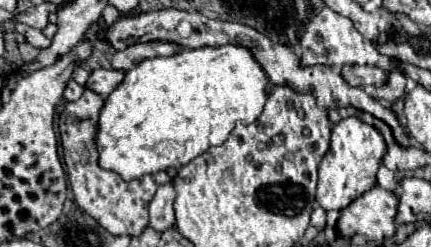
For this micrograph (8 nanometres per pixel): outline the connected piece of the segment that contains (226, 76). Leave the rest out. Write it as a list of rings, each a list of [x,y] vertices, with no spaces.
[[[223,44],[203,48],[183,48],[167,58],[143,60],[125,74],[125,80],[109,98],[101,110],[97,150],[99,166],[117,172],[123,180],[141,178],[143,174],[157,174],[167,168],[181,168],[195,156],[203,154],[211,146],[219,146],[233,132],[237,122],[251,124],[259,118],[269,96],[269,78],[255,60],[247,46]]]

